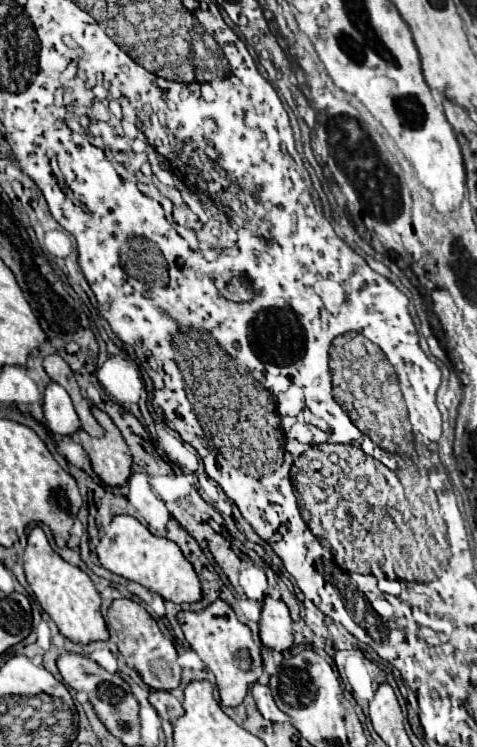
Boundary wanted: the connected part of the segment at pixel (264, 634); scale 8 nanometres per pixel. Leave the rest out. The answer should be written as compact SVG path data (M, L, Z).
M271 596L263 600L259 636L263 646L277 652L289 650L293 646L293 620L281 600L273 600Z

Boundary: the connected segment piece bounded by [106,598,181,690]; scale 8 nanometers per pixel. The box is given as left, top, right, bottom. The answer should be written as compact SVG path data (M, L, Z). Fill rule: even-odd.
M113 600L109 606L106 620L110 638L114 640L119 648L119 654L125 658L127 666L139 672L143 682L151 686L153 690L173 690L181 682L181 668L177 664L177 652L171 640L167 640L157 622L151 618L151 614L139 606L133 600Z

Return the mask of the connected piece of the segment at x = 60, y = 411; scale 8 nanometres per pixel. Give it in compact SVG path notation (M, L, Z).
M51 382L45 388L43 412L45 412L45 420L49 424L49 430L59 436L73 436L81 428L69 394L65 392L63 386L59 386L55 382Z

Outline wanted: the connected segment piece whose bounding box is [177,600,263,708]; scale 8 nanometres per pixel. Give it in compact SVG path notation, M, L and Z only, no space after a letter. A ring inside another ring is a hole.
M215 600L209 608L201 612L179 612L177 620L183 628L185 640L199 654L205 666L215 674L217 688L223 706L239 706L251 684L263 674L261 650L251 638L251 630L235 618L235 612L223 600ZM247 668L247 670L245 670Z

